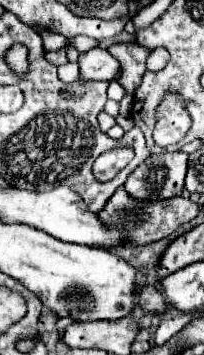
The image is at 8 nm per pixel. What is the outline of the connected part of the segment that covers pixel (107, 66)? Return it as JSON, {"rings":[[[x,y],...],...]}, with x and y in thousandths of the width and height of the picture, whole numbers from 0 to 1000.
{"rings":[[[490,130],[402,146],[382,180],[392,180],[392,225],[559,225],[588,192],[588,175]]]}

